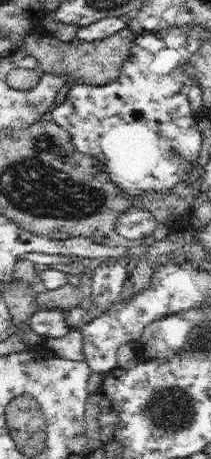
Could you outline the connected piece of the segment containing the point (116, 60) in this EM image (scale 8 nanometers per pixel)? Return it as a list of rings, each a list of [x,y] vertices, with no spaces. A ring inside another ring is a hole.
[[[129,27],[121,29],[110,37],[94,40],[91,42],[82,42],[73,39],[71,42],[64,42],[48,35],[39,36],[36,40],[36,34],[30,33],[24,38],[24,43],[20,46],[28,54],[36,56],[39,61],[39,67],[43,72],[70,75],[75,83],[84,83],[88,85],[106,85],[111,84],[120,75],[125,61],[131,54],[133,39],[137,32]]]

